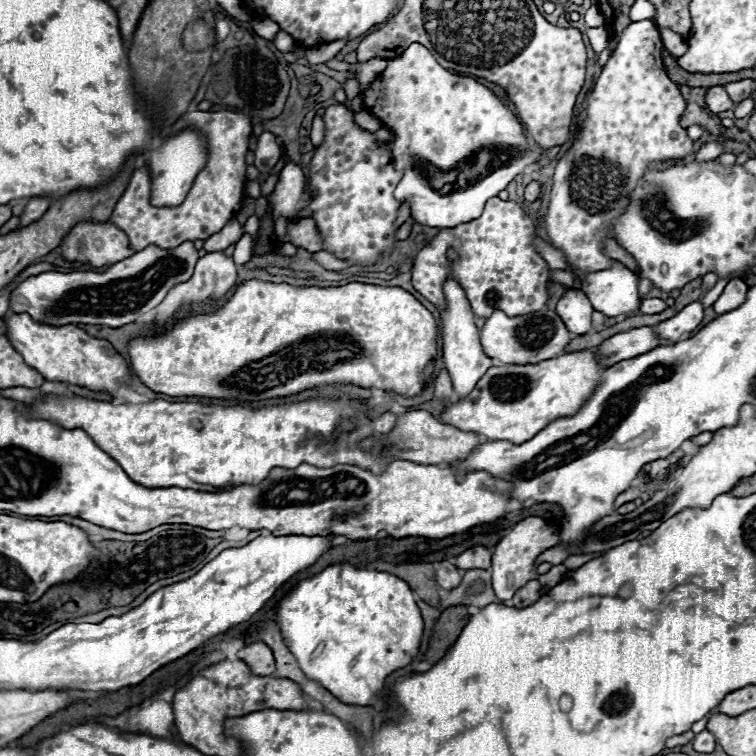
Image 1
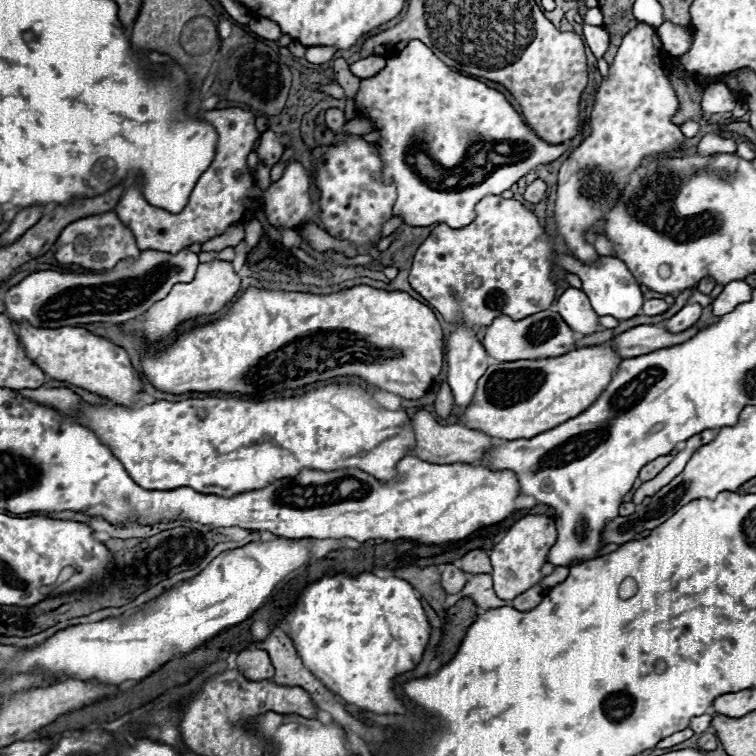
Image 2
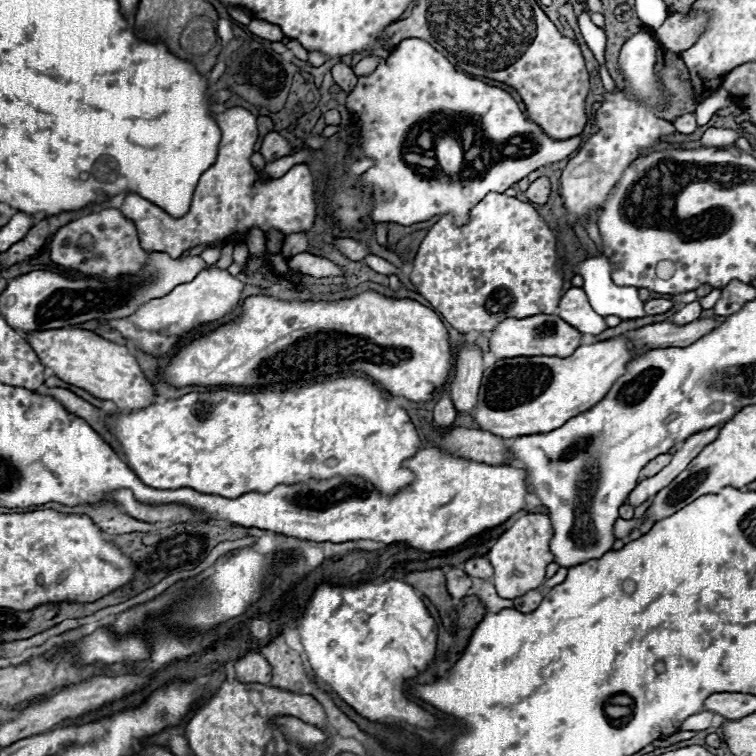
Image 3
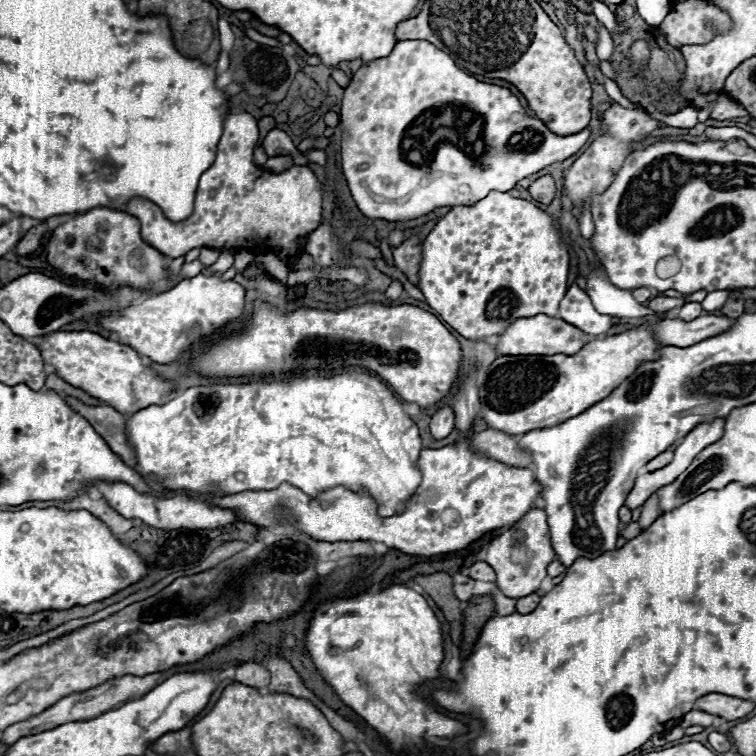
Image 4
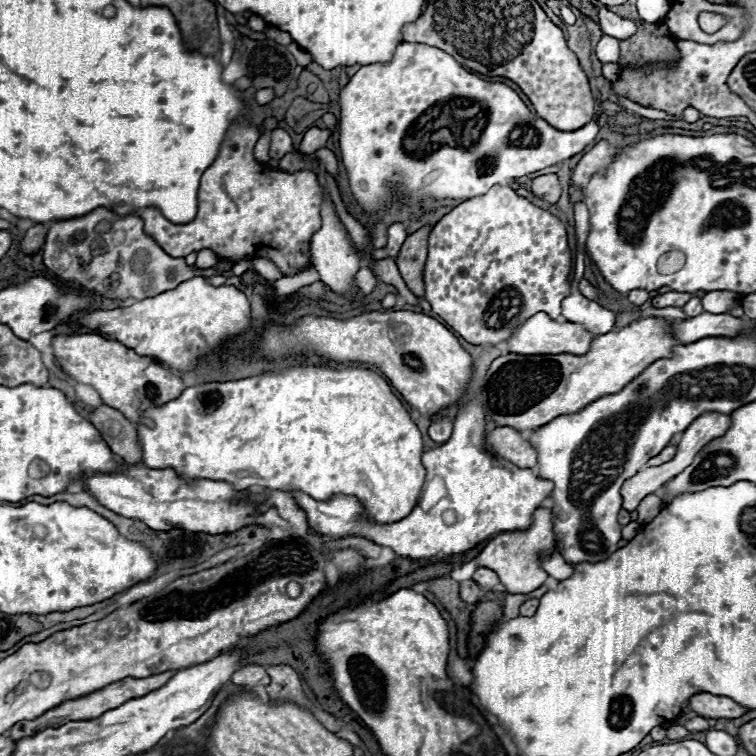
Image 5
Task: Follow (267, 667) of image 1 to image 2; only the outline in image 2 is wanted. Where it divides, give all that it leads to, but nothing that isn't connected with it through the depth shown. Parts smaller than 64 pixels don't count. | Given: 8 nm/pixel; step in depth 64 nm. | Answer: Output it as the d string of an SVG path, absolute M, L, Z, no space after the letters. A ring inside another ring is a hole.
M260 648L242 650L236 658L236 664L248 680L266 680L266 678L272 678L274 674L274 666L270 662L268 652Z

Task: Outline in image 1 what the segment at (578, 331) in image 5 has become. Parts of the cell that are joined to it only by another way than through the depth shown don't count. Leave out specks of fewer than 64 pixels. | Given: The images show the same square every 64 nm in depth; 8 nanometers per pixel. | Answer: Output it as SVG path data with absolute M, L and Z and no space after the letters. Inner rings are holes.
M494 310L480 330L480 340L484 354L504 364L536 364L562 354L570 342L570 334L564 322L560 322L560 316L552 310L538 310L522 316L506 316L502 310Z

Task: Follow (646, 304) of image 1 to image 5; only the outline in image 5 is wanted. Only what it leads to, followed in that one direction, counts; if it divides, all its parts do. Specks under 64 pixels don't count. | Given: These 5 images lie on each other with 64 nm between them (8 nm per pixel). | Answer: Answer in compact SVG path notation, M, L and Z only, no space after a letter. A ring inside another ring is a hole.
M668 292L662 296L652 298L652 306L654 308L670 308L670 306L684 306L692 296L684 294L684 292Z

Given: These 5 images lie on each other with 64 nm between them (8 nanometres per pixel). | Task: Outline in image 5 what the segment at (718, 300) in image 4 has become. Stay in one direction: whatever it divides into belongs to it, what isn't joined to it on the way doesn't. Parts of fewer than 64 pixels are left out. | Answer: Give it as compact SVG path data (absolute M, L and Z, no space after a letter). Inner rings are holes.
M714 290L708 292L702 298L704 304L704 312L712 312L712 314L724 314L726 310L730 310L732 306L736 306L740 300L740 296L736 292L726 292L726 290Z

